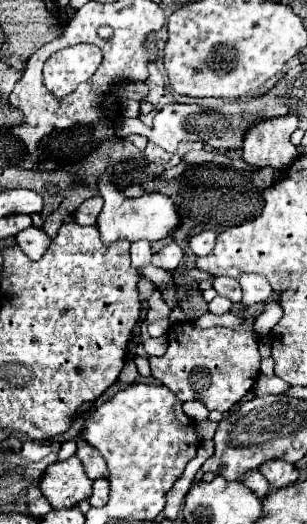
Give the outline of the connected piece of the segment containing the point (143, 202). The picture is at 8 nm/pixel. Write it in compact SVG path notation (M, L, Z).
M104 175L98 177L98 189L100 189L100 195L104 197L104 207L98 215L98 231L100 231L104 245L112 245L116 241L134 243L140 239L158 241L158 239L170 235L178 227L176 207L166 195L144 193L142 197L130 199L126 195L122 195L122 191L118 187L108 183L108 179Z

